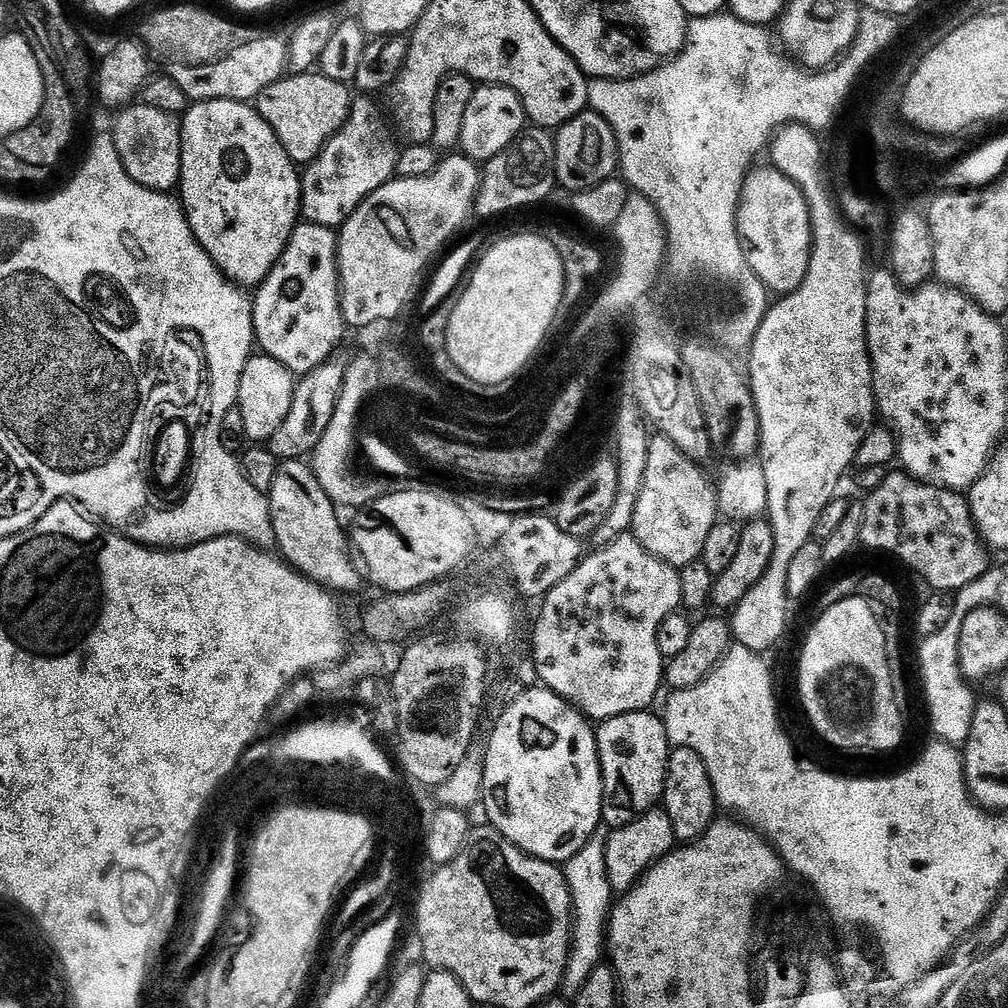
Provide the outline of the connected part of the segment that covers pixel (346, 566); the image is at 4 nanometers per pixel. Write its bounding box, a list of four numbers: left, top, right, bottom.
[268,460,362,594]

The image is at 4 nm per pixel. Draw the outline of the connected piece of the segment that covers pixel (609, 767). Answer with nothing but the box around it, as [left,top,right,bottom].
[595,710,670,829]

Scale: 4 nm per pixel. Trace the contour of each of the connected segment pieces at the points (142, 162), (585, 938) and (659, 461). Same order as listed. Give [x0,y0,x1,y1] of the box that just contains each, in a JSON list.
[[114,102,181,193],[562,826,614,998],[631,438,718,570]]

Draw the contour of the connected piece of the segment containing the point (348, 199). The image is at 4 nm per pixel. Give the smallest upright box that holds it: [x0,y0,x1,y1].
[300,99,398,230]

